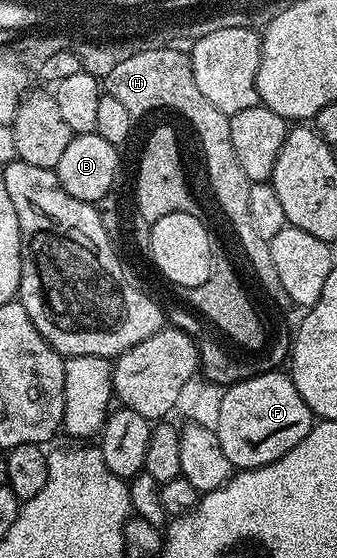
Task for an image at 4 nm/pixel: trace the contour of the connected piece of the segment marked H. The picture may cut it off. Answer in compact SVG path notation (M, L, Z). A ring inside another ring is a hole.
M140 52L121 60L104 80L105 93L120 100L128 112L135 116L145 116L151 112L163 109L164 104L176 111L183 119L194 125L198 133L198 142L202 145L202 154L206 157L206 178L210 181L210 190L218 201L224 217L230 221L258 282L270 293L270 298L278 306L291 305L288 292L284 292L284 284L280 284L280 275L276 273L276 264L272 264L270 243L265 242L256 233L252 224L252 215L248 213L248 188L250 181L244 176L244 168L240 168L240 160L236 160L236 152L232 148L232 132L227 114L220 112L216 104L212 104L200 92L200 88L190 81L190 68L185 58L178 58L174 53Z

